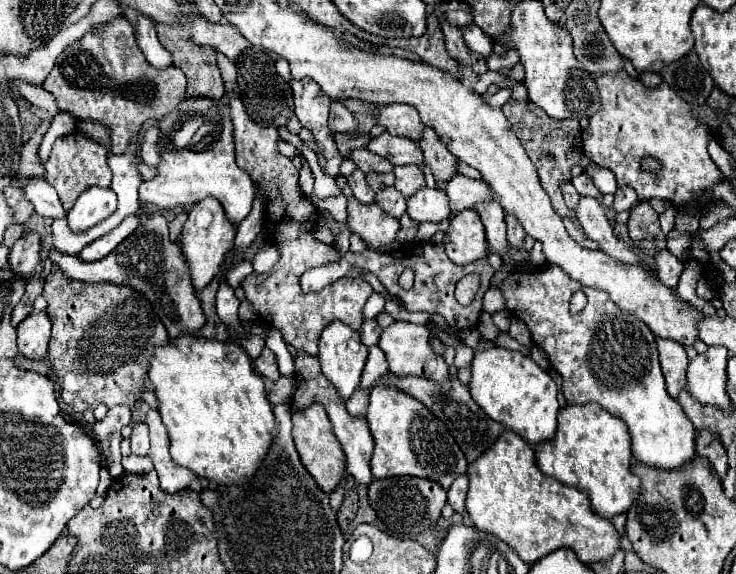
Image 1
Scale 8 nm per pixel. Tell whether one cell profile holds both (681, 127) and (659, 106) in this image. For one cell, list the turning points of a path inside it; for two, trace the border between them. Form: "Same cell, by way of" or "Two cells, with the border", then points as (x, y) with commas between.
Same cell, by way of (668, 129)

